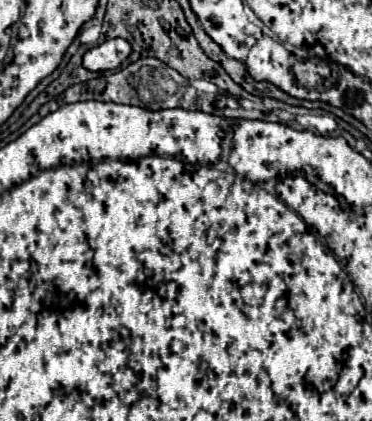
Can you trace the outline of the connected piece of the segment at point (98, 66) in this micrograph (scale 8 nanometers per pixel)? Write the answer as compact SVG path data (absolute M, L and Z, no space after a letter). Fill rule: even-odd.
M124 38L106 40L94 48L90 48L84 54L84 68L96 72L96 70L114 70L118 68L132 52L132 46Z

